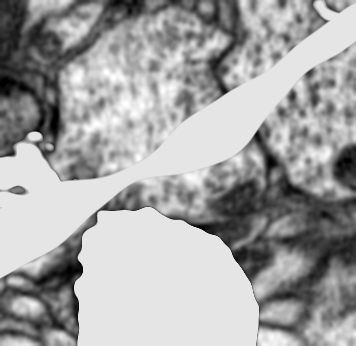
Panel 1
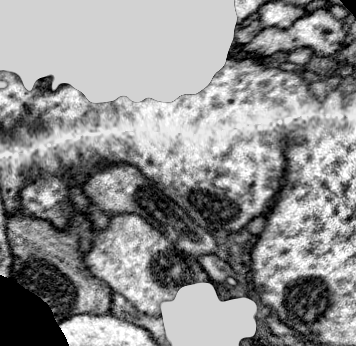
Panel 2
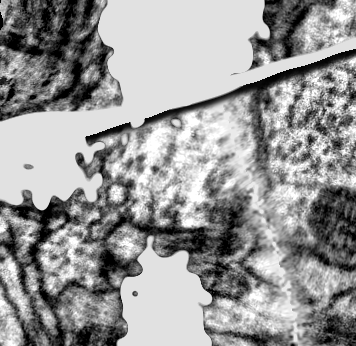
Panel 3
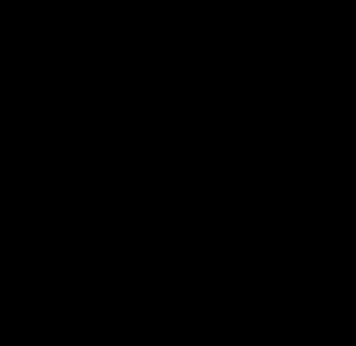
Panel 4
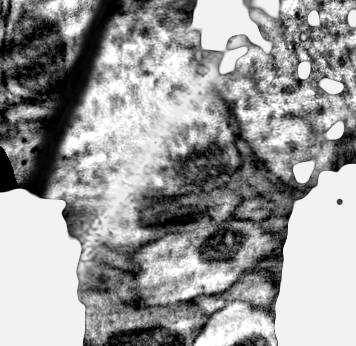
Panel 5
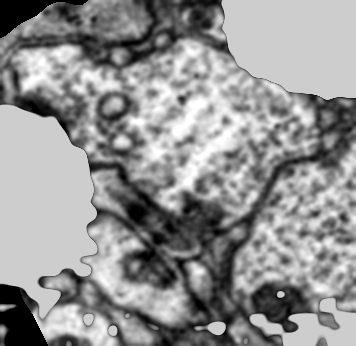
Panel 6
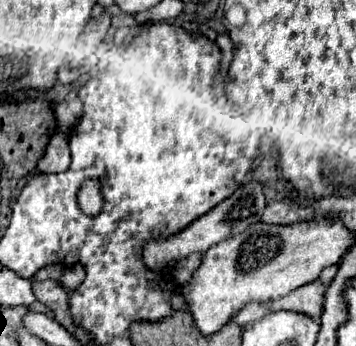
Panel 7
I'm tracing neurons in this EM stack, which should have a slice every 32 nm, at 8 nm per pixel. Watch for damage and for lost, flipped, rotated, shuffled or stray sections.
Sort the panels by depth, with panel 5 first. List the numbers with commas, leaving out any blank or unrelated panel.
5, 2, 1, 6, 3, 7

